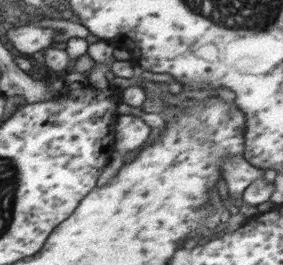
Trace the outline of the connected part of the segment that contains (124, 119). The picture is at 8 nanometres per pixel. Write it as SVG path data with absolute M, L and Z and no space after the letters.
M118 115L115 123L115 150L121 154L138 148L151 132L150 126L140 117Z

